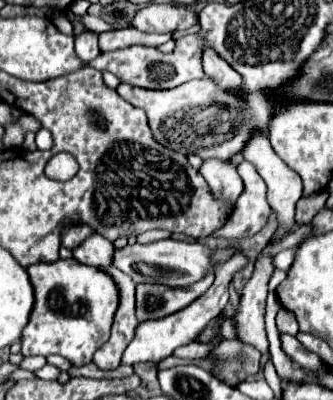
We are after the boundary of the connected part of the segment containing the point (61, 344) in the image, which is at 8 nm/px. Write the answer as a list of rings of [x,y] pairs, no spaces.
[[[75,258],[57,260],[51,264],[47,264],[47,262],[33,264],[27,268],[27,274],[31,278],[33,292],[35,292],[35,306],[33,306],[29,322],[21,334],[21,354],[23,356],[59,354],[59,356],[65,356],[67,360],[71,360],[75,366],[89,364],[95,350],[103,342],[107,342],[107,336],[111,330],[113,314],[117,310],[117,286],[115,286],[115,282],[111,282],[111,278],[105,272],[91,268],[91,266],[85,266],[85,264],[79,264],[79,262],[75,262]]]

